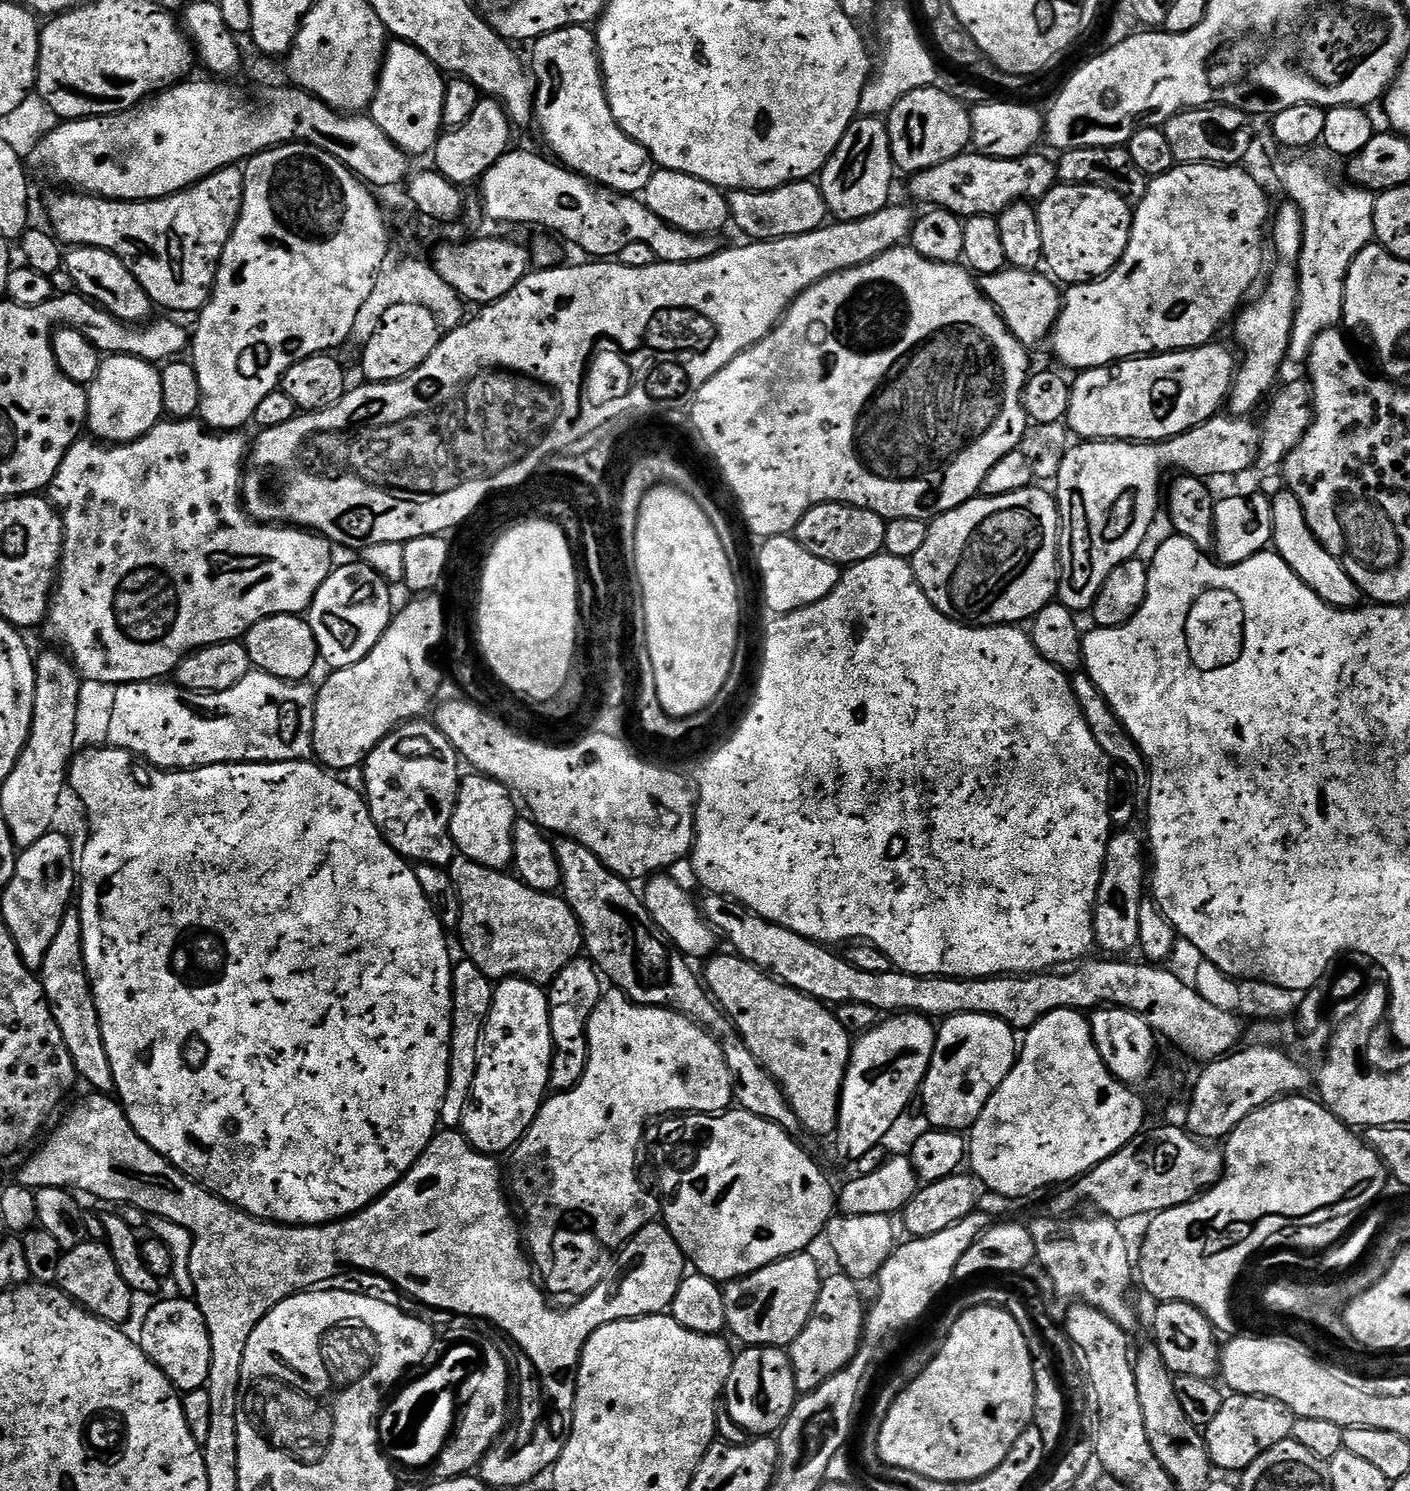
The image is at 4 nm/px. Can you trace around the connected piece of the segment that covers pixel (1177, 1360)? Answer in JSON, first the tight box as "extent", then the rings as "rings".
{"extent":[1152,1300,1221,1380],"rings":[[[1170,1300],[1159,1305],[1152,1328],[1156,1331],[1154,1343],[1166,1366],[1176,1376],[1197,1376],[1203,1380],[1215,1377],[1220,1367],[1221,1345],[1216,1345],[1217,1333],[1212,1323],[1192,1304]]]}

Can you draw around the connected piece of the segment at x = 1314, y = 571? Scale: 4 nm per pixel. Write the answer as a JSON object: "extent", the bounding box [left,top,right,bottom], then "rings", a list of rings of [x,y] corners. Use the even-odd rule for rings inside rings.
{"extent":[1271,490,1362,610],"rings":[[[1290,490],[1283,491],[1271,497],[1274,551],[1284,559],[1286,566],[1290,566],[1290,570],[1294,570],[1294,574],[1298,574],[1301,582],[1310,586],[1310,590],[1314,590],[1318,598],[1322,598],[1330,607],[1345,610],[1357,607],[1362,600],[1361,585],[1352,581],[1351,574],[1336,561],[1337,553],[1327,548],[1313,525],[1308,524],[1296,495]]]}

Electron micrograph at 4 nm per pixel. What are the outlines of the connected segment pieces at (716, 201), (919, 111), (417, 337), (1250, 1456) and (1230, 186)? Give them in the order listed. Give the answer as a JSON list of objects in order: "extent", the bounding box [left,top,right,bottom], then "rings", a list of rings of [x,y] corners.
[{"extent":[642,170,730,236],"rings":[[[663,170],[653,171],[648,185],[644,187],[642,193],[643,203],[648,205],[648,209],[658,218],[662,218],[671,228],[676,228],[679,232],[692,236],[704,236],[707,232],[716,232],[730,220],[730,204],[726,199],[725,193],[712,184],[702,182],[693,176],[684,176],[681,172],[665,172]]]},{"extent":[886,86,972,174],"rings":[[[933,86],[914,90],[910,94],[901,96],[891,105],[892,113],[886,116],[888,125],[888,141],[892,147],[892,162],[897,169],[904,172],[923,174],[931,168],[936,168],[955,156],[961,155],[972,142],[972,117],[969,109],[957,100],[951,91],[939,92],[939,87]]]},{"extent":[359,305,442,384],"rings":[[[396,305],[386,310],[377,332],[363,345],[359,367],[364,367],[365,381],[373,384],[390,384],[403,380],[426,362],[442,339],[436,316],[420,305]]]},{"extent":[1203,1395,1296,1473],"rings":[[[1229,1395],[1222,1410],[1218,1410],[1214,1422],[1210,1422],[1207,1428],[1203,1429],[1208,1457],[1217,1469],[1225,1468],[1228,1472],[1243,1473],[1262,1453],[1291,1437],[1296,1419],[1286,1405],[1274,1398]]]},{"extent":[1050,164,1270,370],"rings":[[[1177,164],[1176,167],[1170,169],[1166,174],[1161,176],[1151,177],[1148,181],[1148,189],[1142,199],[1138,201],[1134,208],[1132,217],[1132,237],[1128,239],[1128,245],[1124,251],[1124,256],[1116,263],[1115,268],[1106,276],[1101,276],[1100,279],[1092,281],[1090,284],[1074,284],[1071,285],[1063,293],[1062,307],[1060,316],[1056,320],[1056,325],[1053,326],[1050,333],[1050,345],[1052,344],[1052,352],[1065,364],[1068,368],[1076,368],[1075,370],[1087,370],[1089,368],[1106,368],[1121,360],[1135,360],[1137,356],[1155,356],[1158,352],[1181,352],[1184,348],[1201,348],[1204,344],[1211,344],[1217,339],[1216,331],[1241,311],[1240,299],[1244,296],[1244,291],[1248,288],[1248,244],[1256,244],[1260,240],[1260,227],[1267,225],[1270,220],[1270,208],[1268,212],[1268,196],[1264,193],[1264,188],[1251,176],[1248,172],[1243,172],[1243,167],[1240,166],[1221,166],[1219,164]]]}]

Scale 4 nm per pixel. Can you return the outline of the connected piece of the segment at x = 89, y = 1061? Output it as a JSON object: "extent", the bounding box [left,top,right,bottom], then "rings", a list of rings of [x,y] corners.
{"extent":[42,910,113,1094],"rings":[[[69,910],[64,914],[64,921],[46,952],[42,969],[44,994],[52,1005],[58,1026],[64,1035],[66,1046],[76,1063],[76,1071],[88,1084],[93,1084],[95,1091],[108,1094],[113,1091],[110,1058],[106,1054],[106,1046],[100,1033],[100,1019],[96,1013],[96,1003],[92,997],[92,986],[88,983],[88,972],[84,969],[84,943],[82,942],[82,926],[80,913]]]}

